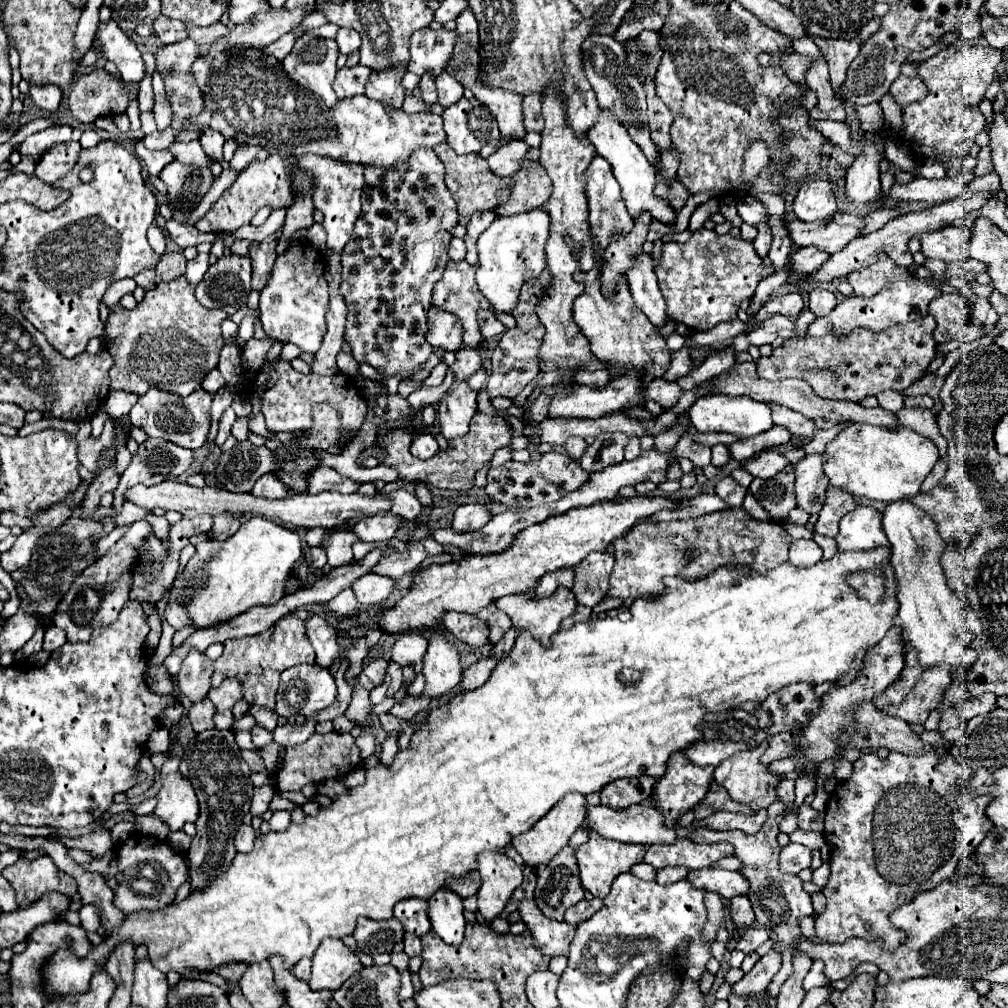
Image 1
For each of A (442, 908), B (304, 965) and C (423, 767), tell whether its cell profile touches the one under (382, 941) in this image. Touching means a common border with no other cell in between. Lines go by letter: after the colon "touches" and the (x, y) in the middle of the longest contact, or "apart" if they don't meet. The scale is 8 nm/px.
A: apart
B: apart
C: touches (371, 919)

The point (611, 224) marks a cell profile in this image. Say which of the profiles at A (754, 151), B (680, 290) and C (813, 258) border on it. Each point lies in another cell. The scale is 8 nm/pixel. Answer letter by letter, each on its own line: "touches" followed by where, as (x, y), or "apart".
A: apart
B: apart
C: apart

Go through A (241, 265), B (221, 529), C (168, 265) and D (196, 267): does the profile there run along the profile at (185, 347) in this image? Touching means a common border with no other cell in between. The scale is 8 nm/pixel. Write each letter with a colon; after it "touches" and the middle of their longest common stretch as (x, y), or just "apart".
A: touches (208, 307)
B: apart
C: touches (171, 280)
D: touches (188, 281)

